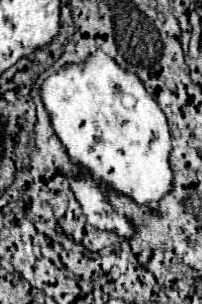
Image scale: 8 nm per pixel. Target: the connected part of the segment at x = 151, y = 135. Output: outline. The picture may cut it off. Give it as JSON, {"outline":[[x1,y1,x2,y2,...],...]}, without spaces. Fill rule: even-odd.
{"outline":[[101,49,77,63,63,65,41,83,39,93,71,163,83,169,67,177,67,181,87,223,131,239,137,233,137,225,131,217,117,213,107,199,107,191,125,195,137,205,143,205,149,213,159,215,159,203,171,193,175,183,169,161,171,135,165,113,147,91,145,83]]}

